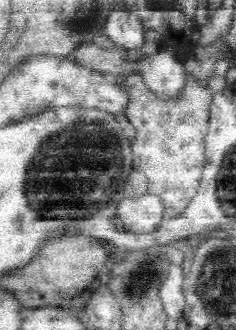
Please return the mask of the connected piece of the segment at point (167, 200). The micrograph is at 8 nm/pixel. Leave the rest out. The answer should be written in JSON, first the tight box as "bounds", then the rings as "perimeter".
{"bounds":[123,73,212,211],"perimeter":[[[134,73],[123,83],[129,92],[129,101],[123,110],[136,129],[132,140],[133,165],[147,177],[149,191],[157,193],[165,207],[183,211],[195,197],[203,173],[204,139],[212,93],[209,88],[204,89],[191,81],[191,77],[181,101],[167,101],[155,96]]]}

